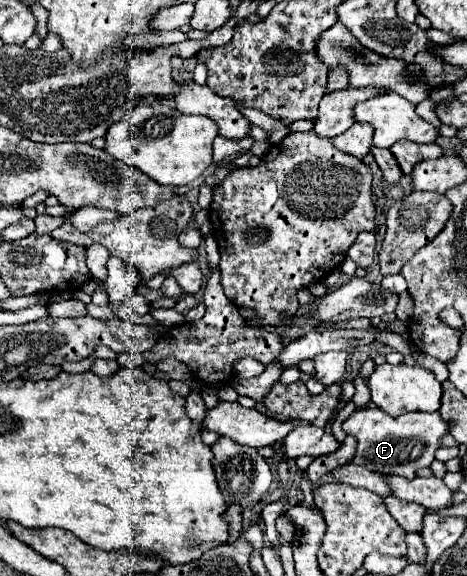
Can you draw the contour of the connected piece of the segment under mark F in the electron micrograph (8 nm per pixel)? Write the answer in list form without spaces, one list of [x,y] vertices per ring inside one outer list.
[[[366,408],[366,410],[356,410],[344,422],[344,432],[356,436],[358,440],[354,464],[366,466],[378,474],[414,478],[418,468],[430,466],[430,462],[434,460],[434,452],[440,448],[442,438],[450,432],[450,422],[444,420],[440,412],[434,414],[410,412],[392,418],[380,408]]]

